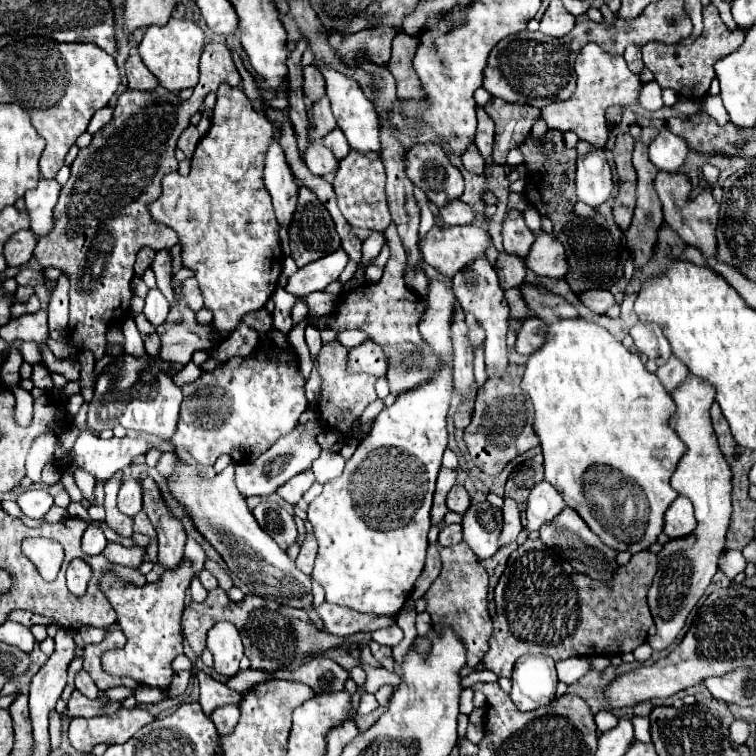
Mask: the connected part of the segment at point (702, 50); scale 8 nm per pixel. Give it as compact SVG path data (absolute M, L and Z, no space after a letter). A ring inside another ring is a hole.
M708 3L704 7L704 31L694 45L682 47L682 45L646 43L642 47L644 65L654 73L654 77L662 89L670 87L686 99L702 99L702 97L706 97L710 83L714 79L714 63L718 59L726 57L728 53L734 53L742 45L744 37L746 37L746 33L742 29L728 29L722 23L722 19L718 17L718 9L712 3Z

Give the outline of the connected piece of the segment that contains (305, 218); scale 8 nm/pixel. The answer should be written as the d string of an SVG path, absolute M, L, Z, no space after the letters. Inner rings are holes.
M300 185L298 207L296 207L296 213L294 213L294 219L290 223L288 233L290 233L290 253L292 253L292 259L296 261L298 267L304 267L304 265L308 265L320 257L326 257L340 247L340 237L334 229L334 221L332 221L328 209L304 185Z

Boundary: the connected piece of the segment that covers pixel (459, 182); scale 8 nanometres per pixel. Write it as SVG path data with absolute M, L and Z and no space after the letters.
M418 143L406 149L406 173L438 207L458 199L464 191L464 179L438 143Z

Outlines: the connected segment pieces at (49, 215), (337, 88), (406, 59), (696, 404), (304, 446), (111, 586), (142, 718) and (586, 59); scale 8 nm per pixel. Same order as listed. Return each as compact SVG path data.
M40 179L36 189L26 193L26 211L30 215L30 231L42 237L54 229L54 207L60 197L60 185L54 179Z
M320 69L320 71L326 77L326 95L330 97L332 113L338 121L338 127L346 135L350 149L354 149L354 151L380 151L380 141L378 141L380 119L378 119L378 113L376 113L372 101L368 101L364 97L358 83L352 81L350 77L346 77L338 71L330 71L330 69Z
M398 33L394 37L392 59L388 63L388 71L396 79L398 101L408 101L408 99L422 101L422 99L426 99L426 95L422 91L420 77L412 67L412 59L416 55L418 45L420 45L418 37L410 37L410 35L404 35L404 33Z
M688 375L688 379L674 391L672 399L676 401L676 413L674 413L674 419L670 419L670 425L688 447L686 455L680 459L672 475L672 487L680 495L686 495L692 501L698 527L688 537L672 539L658 553L658 573L648 591L648 605L656 623L656 635L648 637L648 645L656 651L662 651L674 643L676 635L686 623L688 613L704 595L714 573L718 571L718 559L726 551L724 537L726 537L730 513L732 513L732 505L730 505L732 473L718 447L716 433L710 421L714 387L694 375Z
M298 423L292 433L280 437L266 453L262 453L254 463L236 465L236 487L242 495L270 495L280 485L284 485L290 477L306 471L312 467L312 463L320 457L320 445L316 441L316 435L312 435L304 423Z
M184 559L176 571L164 571L162 579L154 585L136 587L134 583L126 583L116 573L106 571L100 581L98 589L108 597L110 605L118 613L118 623L122 633L126 635L126 647L116 649L110 653L104 653L102 663L106 671L112 671L114 675L132 677L140 685L148 687L160 687L166 689L172 683L172 661L176 655L182 653L182 609L184 609L184 595L190 585L190 579L194 577L192 563Z
M118 709L110 717L90 717L90 719L72 719L68 737L70 745L78 753L92 753L98 743L124 743L140 727L154 721L152 713L144 709Z
M588 43L576 57L576 75L578 85L570 99L556 101L554 105L546 105L542 109L542 119L548 123L550 129L558 129L562 133L574 131L580 139L588 141L598 149L606 149L608 143L608 129L606 129L606 109L610 105L620 105L628 109L638 101L640 79L634 75L622 55L610 55L602 51L596 43Z

